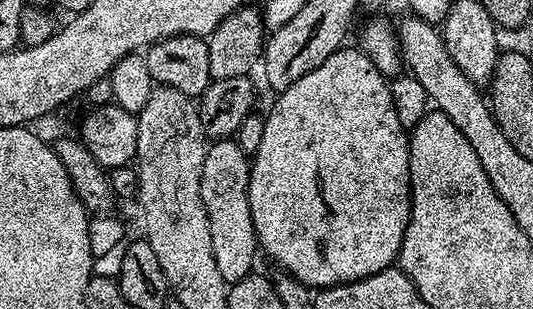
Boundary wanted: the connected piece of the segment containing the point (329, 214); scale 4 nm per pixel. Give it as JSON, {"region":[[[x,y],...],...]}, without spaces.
{"region":[[[343,46],[337,52],[333,52],[328,58],[324,58],[324,62],[320,62],[320,66],[316,66],[316,70],[312,70],[308,74],[304,74],[304,78],[300,78],[300,82],[292,82],[292,86],[288,86],[288,90],[277,93],[274,105],[270,108],[270,113],[264,116],[264,134],[260,137],[260,150],[252,153],[250,162],[250,181],[248,182],[248,206],[252,210],[252,222],[254,229],[258,235],[258,246],[263,253],[267,252],[272,259],[279,265],[281,271],[290,273],[292,278],[296,278],[300,282],[304,282],[309,288],[321,290],[331,288],[337,284],[347,284],[348,282],[356,282],[360,278],[368,278],[372,274],[376,274],[380,270],[391,267],[397,261],[398,251],[402,249],[402,239],[404,238],[404,230],[410,221],[410,141],[408,139],[407,129],[403,128],[400,118],[396,118],[396,106],[392,106],[392,94],[390,93],[390,85],[387,77],[382,75],[382,71],[372,63],[370,57],[357,47]]]}

